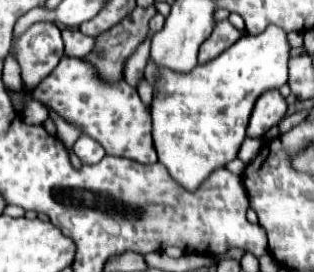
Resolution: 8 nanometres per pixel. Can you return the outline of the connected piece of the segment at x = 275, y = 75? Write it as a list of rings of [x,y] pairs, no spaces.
[[[268,26],[258,36],[242,36],[218,58],[206,64],[198,64],[186,74],[174,72],[170,68],[158,68],[152,98],[152,138],[158,152],[158,162],[166,166],[170,176],[180,186],[184,186],[186,190],[196,190],[210,176],[210,172],[224,168],[230,160],[236,158],[246,138],[248,118],[256,98],[264,90],[280,88],[288,80],[288,54],[290,46],[286,40],[286,32],[278,26]]]

